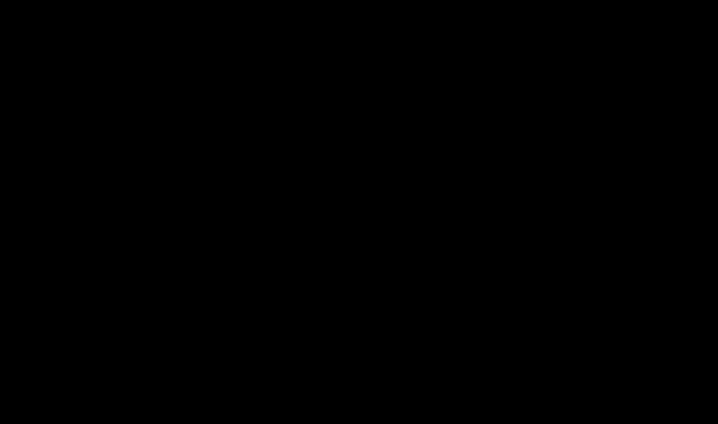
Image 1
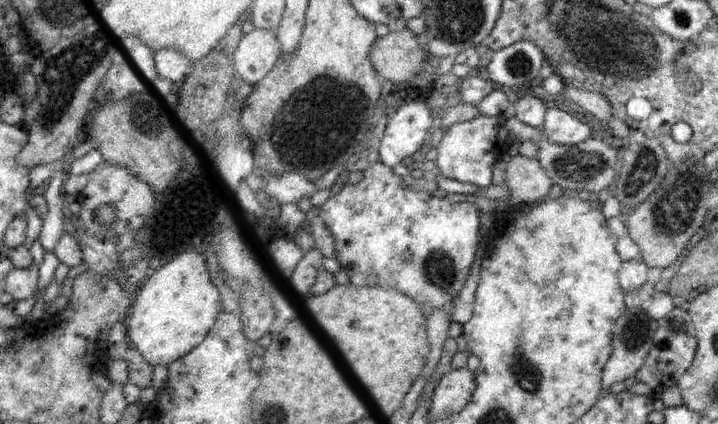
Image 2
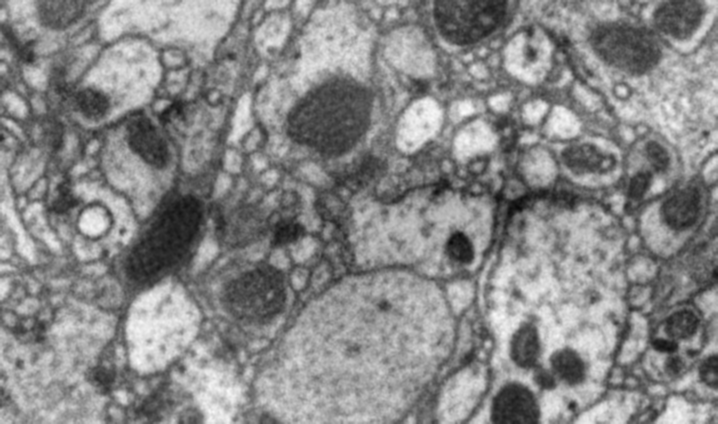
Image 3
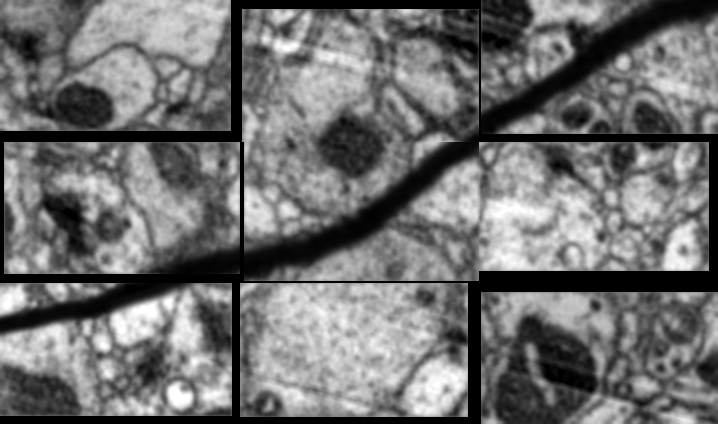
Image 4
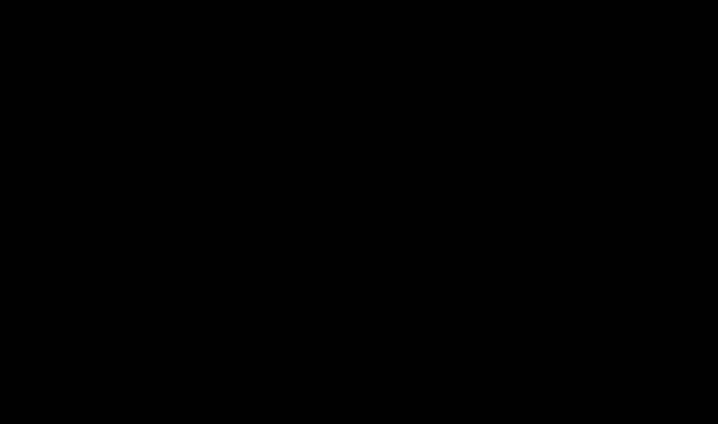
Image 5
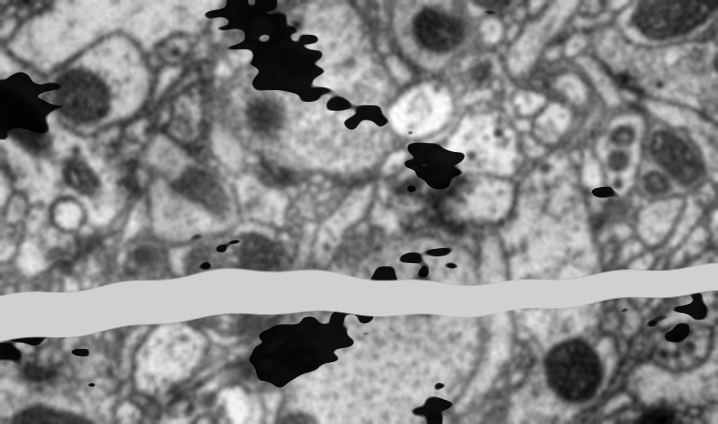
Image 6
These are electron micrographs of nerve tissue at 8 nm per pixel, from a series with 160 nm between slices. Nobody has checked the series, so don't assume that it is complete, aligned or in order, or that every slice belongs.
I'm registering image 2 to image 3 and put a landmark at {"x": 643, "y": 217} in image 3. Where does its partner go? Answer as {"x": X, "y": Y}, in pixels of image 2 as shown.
{"x": 636, "y": 222}

